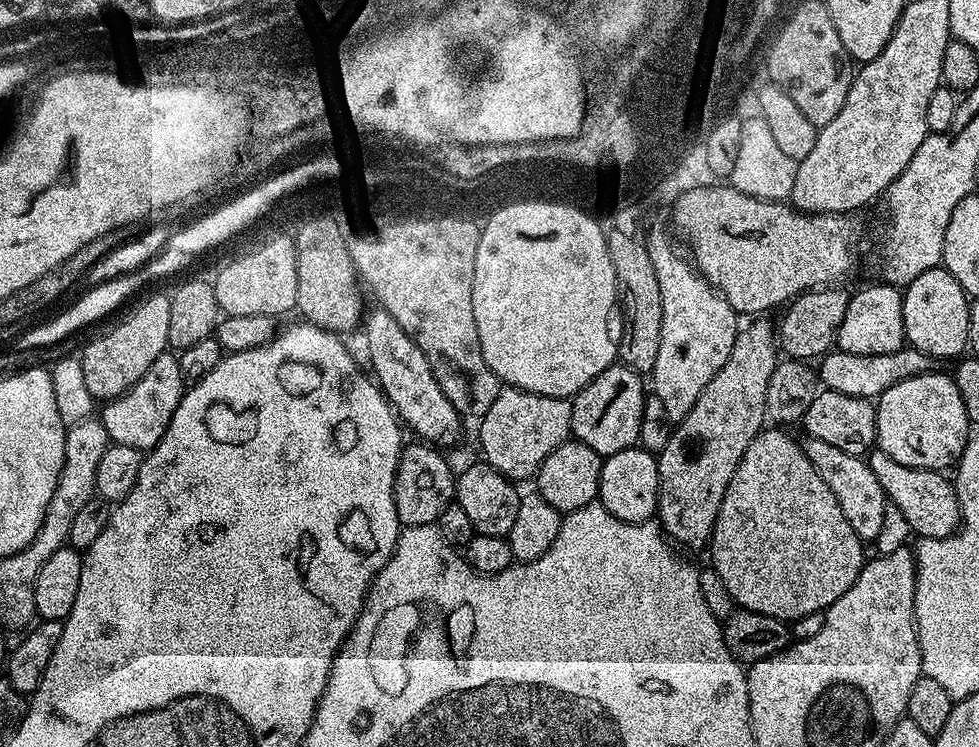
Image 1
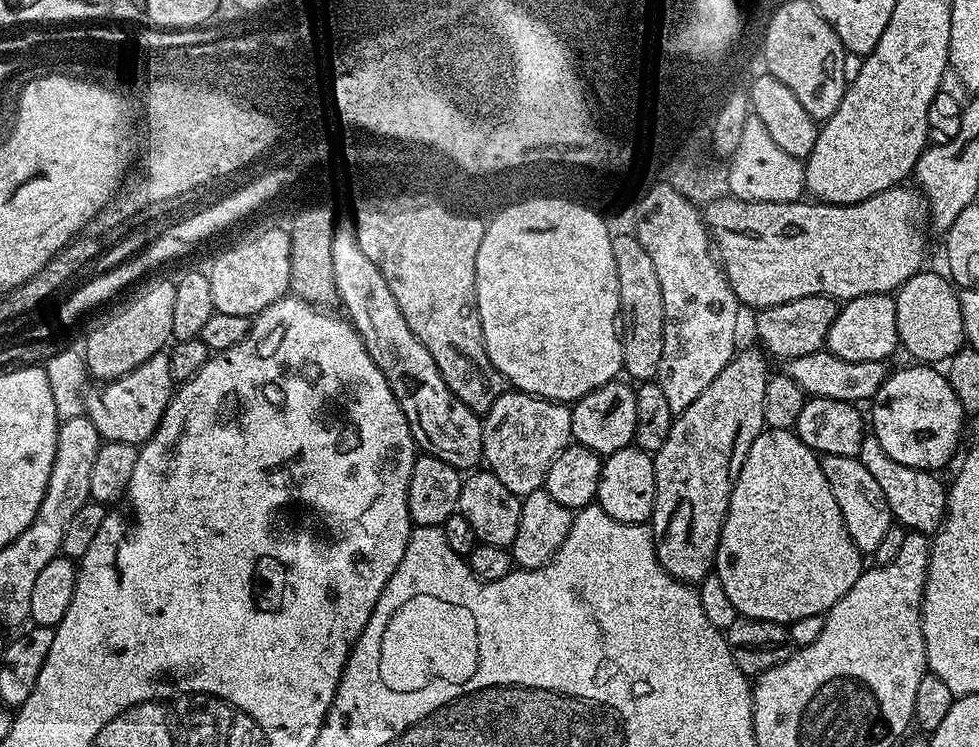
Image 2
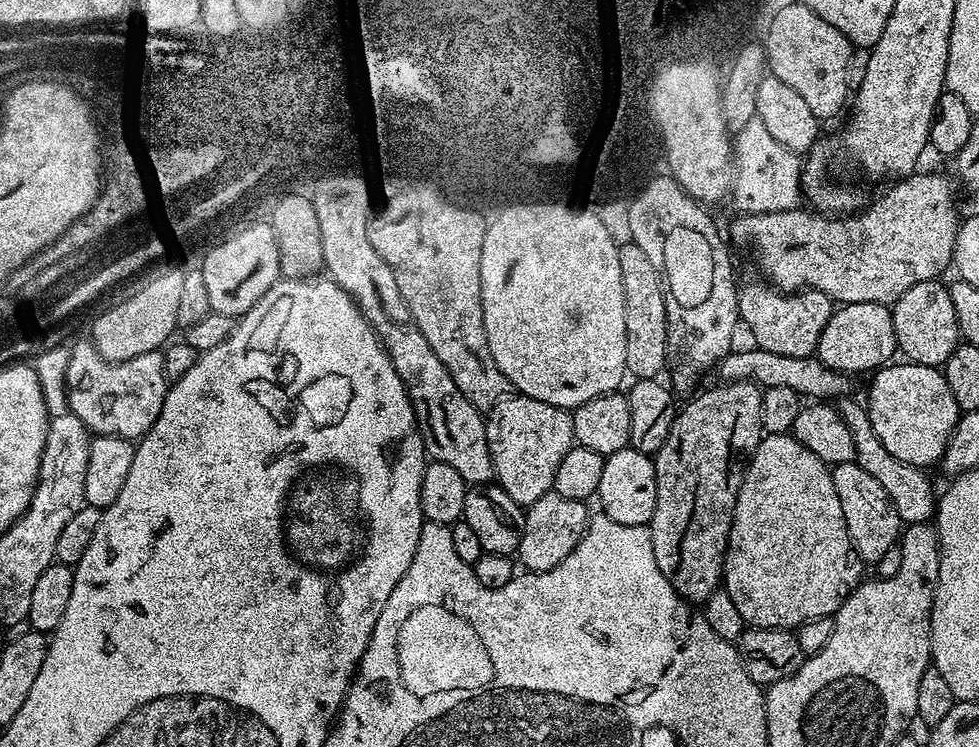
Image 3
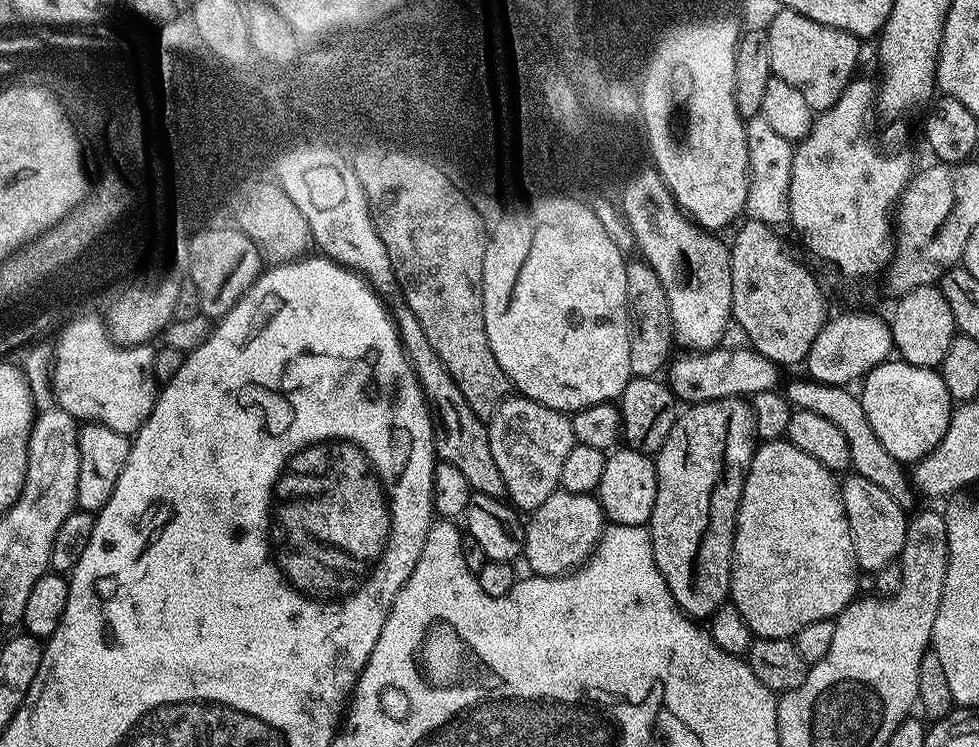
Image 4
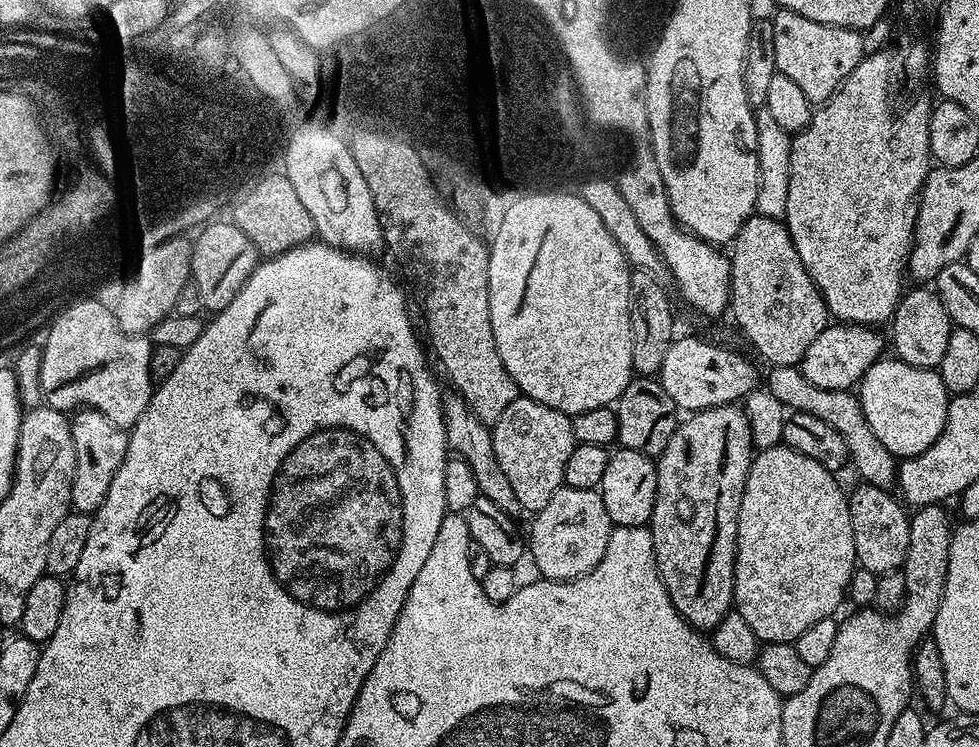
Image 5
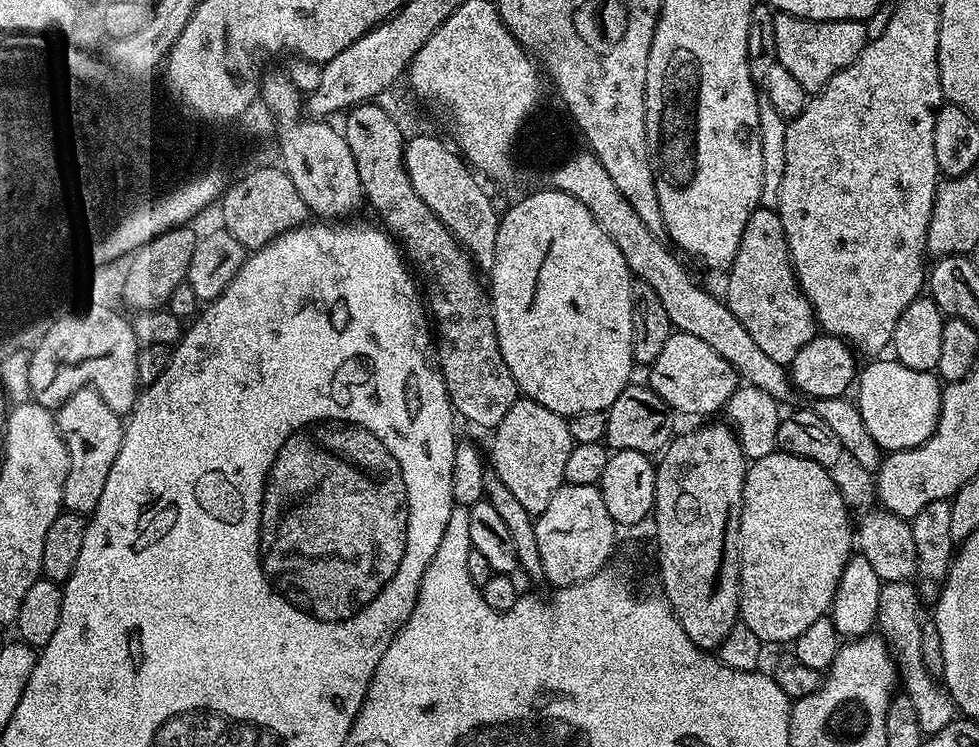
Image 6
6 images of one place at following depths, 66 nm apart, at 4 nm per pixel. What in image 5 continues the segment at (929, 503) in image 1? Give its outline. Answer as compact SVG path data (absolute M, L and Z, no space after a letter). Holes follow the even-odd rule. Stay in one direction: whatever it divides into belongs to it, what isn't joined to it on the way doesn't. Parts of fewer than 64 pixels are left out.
M775 366L772 373L767 373L766 388L778 398L778 402L785 404L792 412L809 412L814 414L814 418L822 418L826 426L834 426L838 434L848 447L848 459L851 467L856 467L859 479L870 486L888 490L896 484L896 473L898 471L897 457L892 455L886 446L882 446L878 434L866 422L866 414L860 405L860 397L855 391L843 388L842 390L826 390L822 386L814 386L800 372L796 366Z

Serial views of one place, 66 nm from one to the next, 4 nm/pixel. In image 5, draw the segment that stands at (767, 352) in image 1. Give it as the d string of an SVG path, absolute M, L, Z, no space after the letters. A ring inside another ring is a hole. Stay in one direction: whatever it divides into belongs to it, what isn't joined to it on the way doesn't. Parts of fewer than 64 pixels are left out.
M739 403L693 412L684 419L677 423L670 442L666 442L666 450L656 460L658 490L650 521L652 549L660 577L678 614L697 630L713 630L733 607L738 514L754 445L750 422Z

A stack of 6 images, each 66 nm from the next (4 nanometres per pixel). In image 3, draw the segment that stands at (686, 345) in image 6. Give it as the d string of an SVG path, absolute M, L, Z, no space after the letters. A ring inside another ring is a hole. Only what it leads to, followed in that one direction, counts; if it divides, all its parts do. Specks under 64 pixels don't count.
M749 346L745 352L733 350L724 356L718 365L719 379L727 382L730 380L750 380L760 385L761 389L774 386L786 386L794 390L797 396L807 398L812 402L828 402L835 398L844 398L849 395L852 388L853 377L847 372L839 372L817 360L815 355L806 358L786 358L786 354L770 354L770 350L762 350Z

